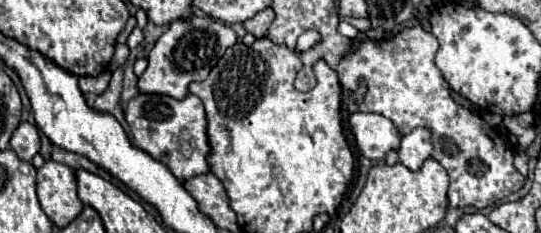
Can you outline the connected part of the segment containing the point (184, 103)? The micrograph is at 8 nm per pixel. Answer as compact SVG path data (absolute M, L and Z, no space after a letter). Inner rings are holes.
M139 94L129 100L125 108L125 120L131 128L133 144L139 150L147 152L151 158L165 164L175 178L187 180L209 172L207 120L203 102L197 96L187 94L183 100L175 100L163 94Z

